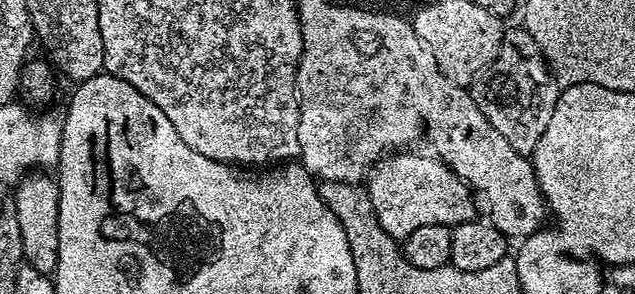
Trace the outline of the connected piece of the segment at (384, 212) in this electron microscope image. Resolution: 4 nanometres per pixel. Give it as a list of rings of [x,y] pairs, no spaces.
[[[393,152],[380,159],[367,175],[366,193],[368,203],[372,205],[372,213],[376,215],[378,224],[391,238],[403,240],[414,232],[414,228],[426,228],[426,224],[438,224],[449,228],[459,222],[470,222],[477,217],[478,206],[460,177],[453,174],[443,162],[435,157],[423,158],[416,152]]]

